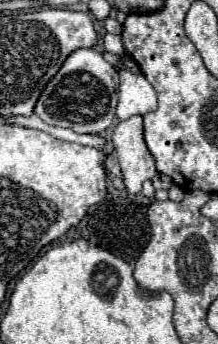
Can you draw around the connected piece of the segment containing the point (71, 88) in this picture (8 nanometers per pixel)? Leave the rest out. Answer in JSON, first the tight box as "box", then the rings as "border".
{"box":[34,49,118,133],"border":[[[76,49],[62,63],[60,71],[40,93],[34,113],[48,125],[68,127],[76,133],[102,133],[114,123],[118,71],[94,49]]]}

